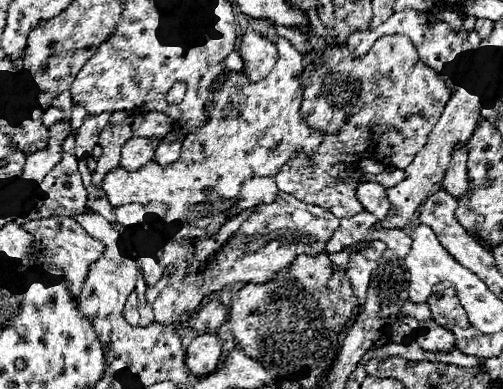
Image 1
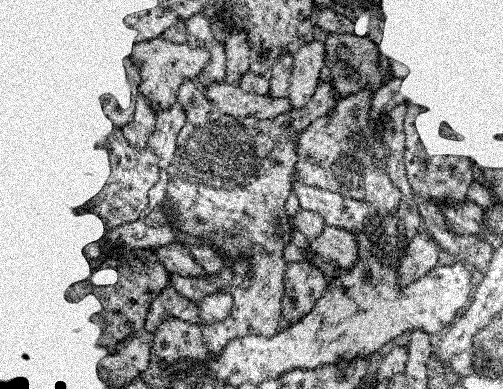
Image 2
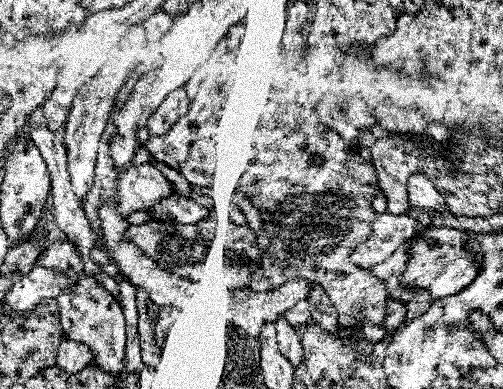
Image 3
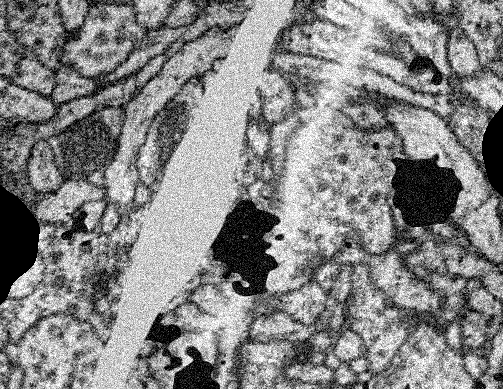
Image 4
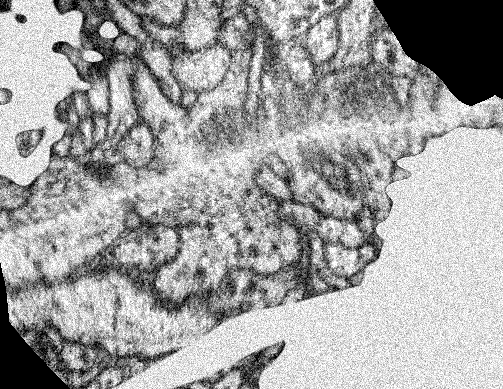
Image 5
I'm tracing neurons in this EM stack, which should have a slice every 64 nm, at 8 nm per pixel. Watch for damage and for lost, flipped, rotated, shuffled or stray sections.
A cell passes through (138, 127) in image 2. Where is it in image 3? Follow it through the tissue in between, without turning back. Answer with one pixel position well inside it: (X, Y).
(425, 198)

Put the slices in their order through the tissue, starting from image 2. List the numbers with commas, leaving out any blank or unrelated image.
2, 3, 4, 5, 1

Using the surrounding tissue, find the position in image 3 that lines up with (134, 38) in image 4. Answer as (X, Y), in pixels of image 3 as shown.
(94, 296)

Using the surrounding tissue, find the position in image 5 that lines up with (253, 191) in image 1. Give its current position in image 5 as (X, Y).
(262, 179)

